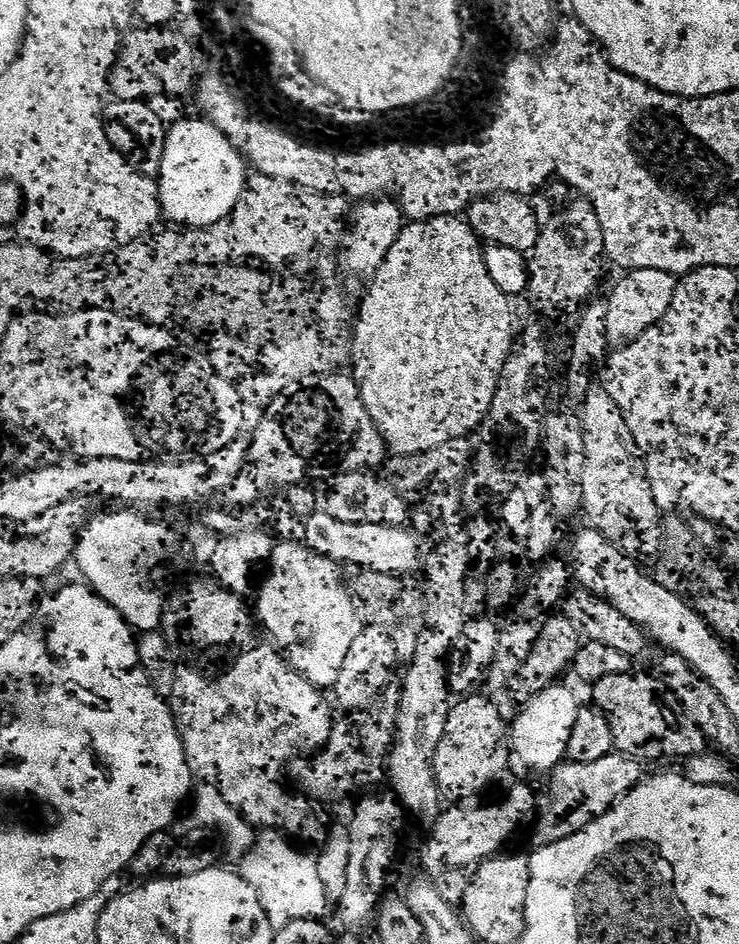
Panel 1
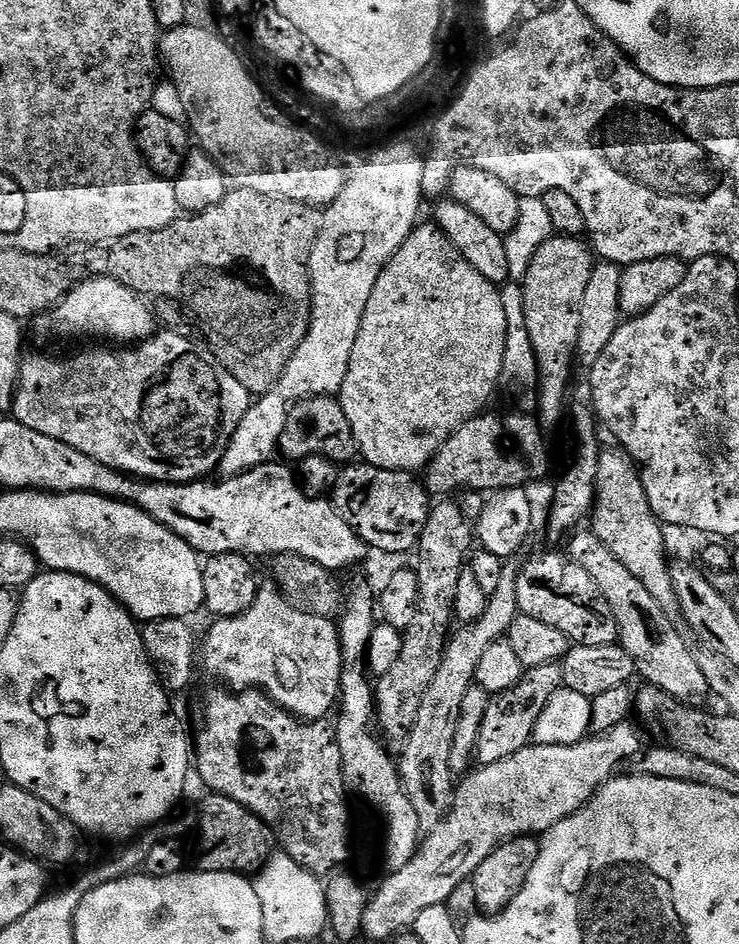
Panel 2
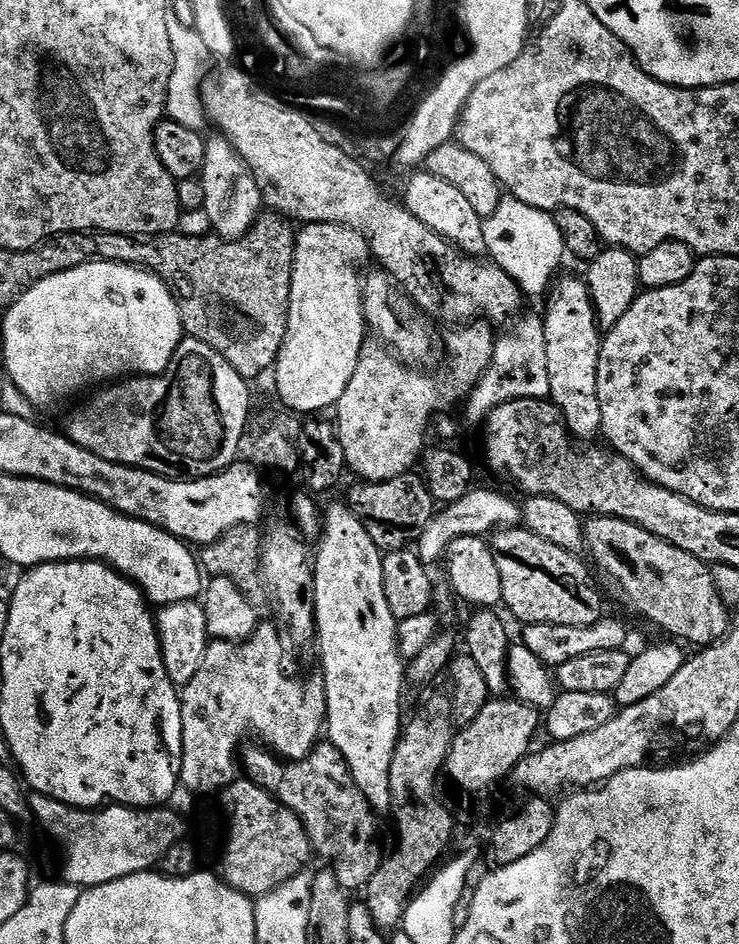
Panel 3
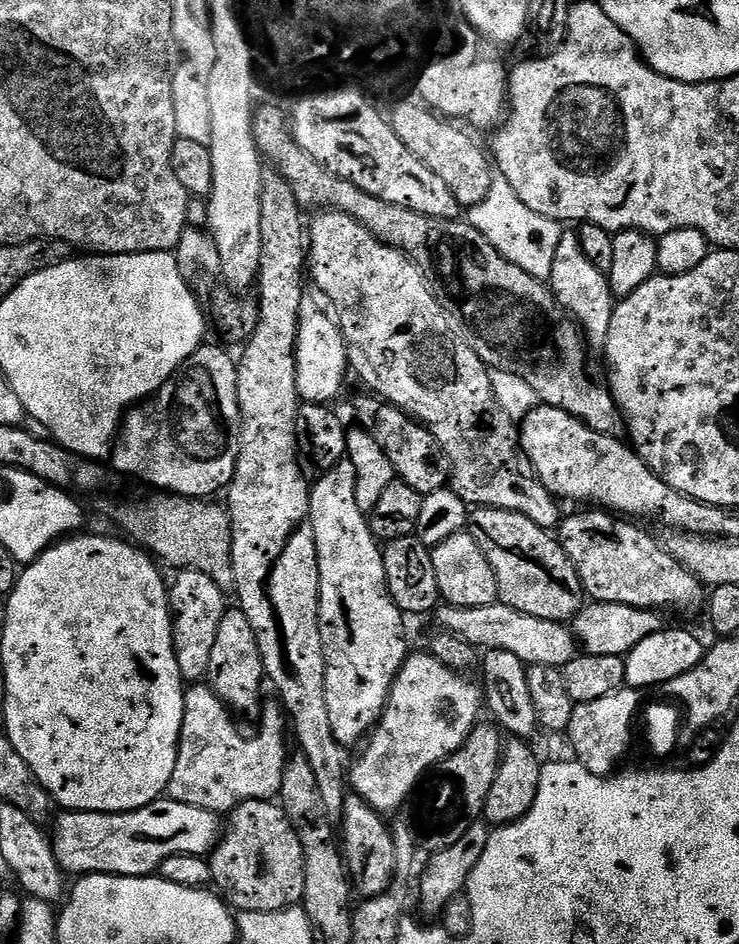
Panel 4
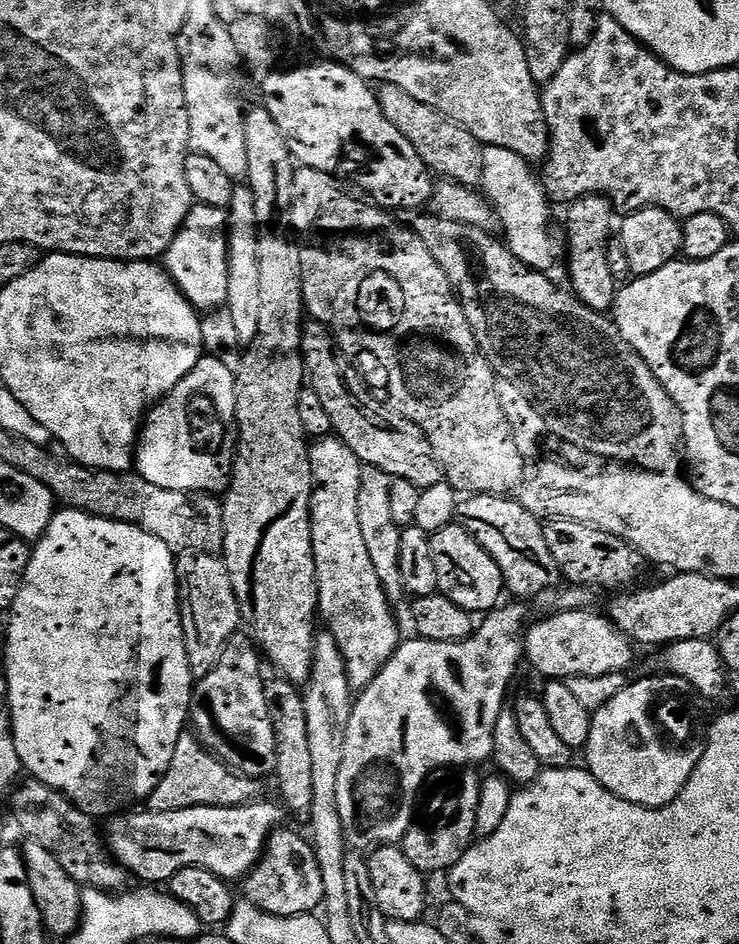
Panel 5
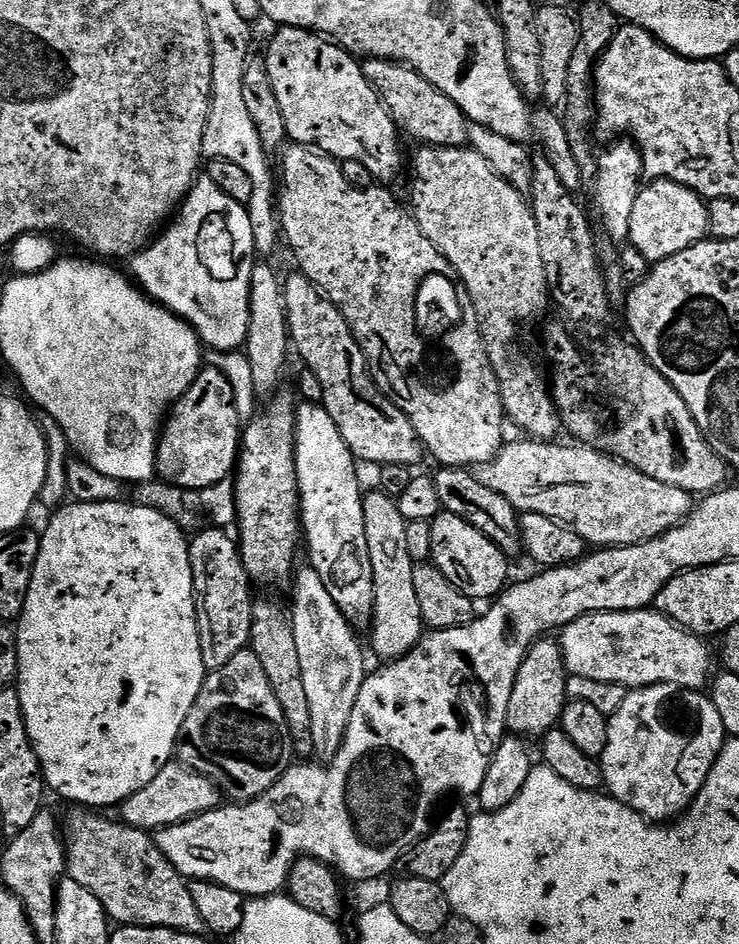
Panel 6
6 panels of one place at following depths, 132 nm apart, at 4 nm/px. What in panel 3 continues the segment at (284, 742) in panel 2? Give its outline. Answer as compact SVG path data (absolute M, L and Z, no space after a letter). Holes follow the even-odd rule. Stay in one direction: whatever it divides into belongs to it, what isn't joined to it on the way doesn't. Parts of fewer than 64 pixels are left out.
M320 742L306 758L285 762L267 747L256 747L260 748L245 747L242 752L242 768L243 771L244 768L248 771L245 772L247 779L253 780L258 787L271 792L287 811L289 808L304 823L304 828L308 831L309 842L326 859L333 860L333 864L330 864L331 871L335 872L338 882L345 890L363 889L372 876L372 869L378 864L378 860L375 860L376 816L372 813L375 812L373 805L368 803L368 799L358 790L354 778L349 774L342 754L338 754L334 745Z

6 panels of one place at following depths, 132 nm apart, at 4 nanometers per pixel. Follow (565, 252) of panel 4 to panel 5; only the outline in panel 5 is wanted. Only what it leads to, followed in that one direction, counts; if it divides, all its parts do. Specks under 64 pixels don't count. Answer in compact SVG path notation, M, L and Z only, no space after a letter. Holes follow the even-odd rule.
M603 194L583 196L571 201L568 208L568 272L576 298L596 312L607 313L614 305L618 282L607 265L606 250L614 236L614 209Z

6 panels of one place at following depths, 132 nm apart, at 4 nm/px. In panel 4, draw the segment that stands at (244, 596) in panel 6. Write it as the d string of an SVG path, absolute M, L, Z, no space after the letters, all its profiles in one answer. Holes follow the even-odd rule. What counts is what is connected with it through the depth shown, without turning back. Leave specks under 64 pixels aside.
M181 571L176 581L170 584L170 607L172 609L172 641L174 654L178 658L180 677L185 682L200 682L208 675L210 654L214 650L214 641L218 626L222 623L225 589L201 572Z

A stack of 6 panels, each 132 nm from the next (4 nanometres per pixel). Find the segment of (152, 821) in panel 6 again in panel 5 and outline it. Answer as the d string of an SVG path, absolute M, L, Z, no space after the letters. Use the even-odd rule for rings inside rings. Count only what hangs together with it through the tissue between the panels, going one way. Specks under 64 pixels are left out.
M185 734L178 738L174 746L174 758L166 770L166 774L154 786L148 795L146 808L149 812L165 812L179 808L233 808L239 804L246 804L257 799L260 788L255 779L241 776L227 768L219 758L208 752L195 735Z

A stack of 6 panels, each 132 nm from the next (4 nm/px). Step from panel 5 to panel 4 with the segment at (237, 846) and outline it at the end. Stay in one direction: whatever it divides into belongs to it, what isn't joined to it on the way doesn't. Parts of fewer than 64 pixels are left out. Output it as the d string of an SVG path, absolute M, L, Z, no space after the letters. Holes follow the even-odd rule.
M161 798L155 800L153 804L147 804L144 808L139 808L133 812L69 812L67 810L59 813L61 816L55 817L56 825L50 828L50 839L52 841L52 849L54 854L58 858L60 867L64 869L65 873L71 874L73 877L80 878L85 874L91 874L94 876L151 876L161 866L162 862L166 862L166 858L174 858L178 854L190 854L191 856L202 856L207 857L211 853L212 849L215 848L217 840L222 835L222 824L219 820L217 813L207 812L202 810L198 806L186 806L185 804L179 804L173 800L167 798Z

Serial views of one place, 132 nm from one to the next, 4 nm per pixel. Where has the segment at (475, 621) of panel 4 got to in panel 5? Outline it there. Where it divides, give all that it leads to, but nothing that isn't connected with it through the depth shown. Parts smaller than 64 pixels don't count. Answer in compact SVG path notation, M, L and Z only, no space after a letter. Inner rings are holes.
M556 610L553 616L540 620L537 624L529 623L522 636L522 652L532 663L536 672L541 672L548 680L566 680L571 676L597 676L598 674L627 673L632 664L634 645L628 637L623 636L607 615L600 616L593 610Z

